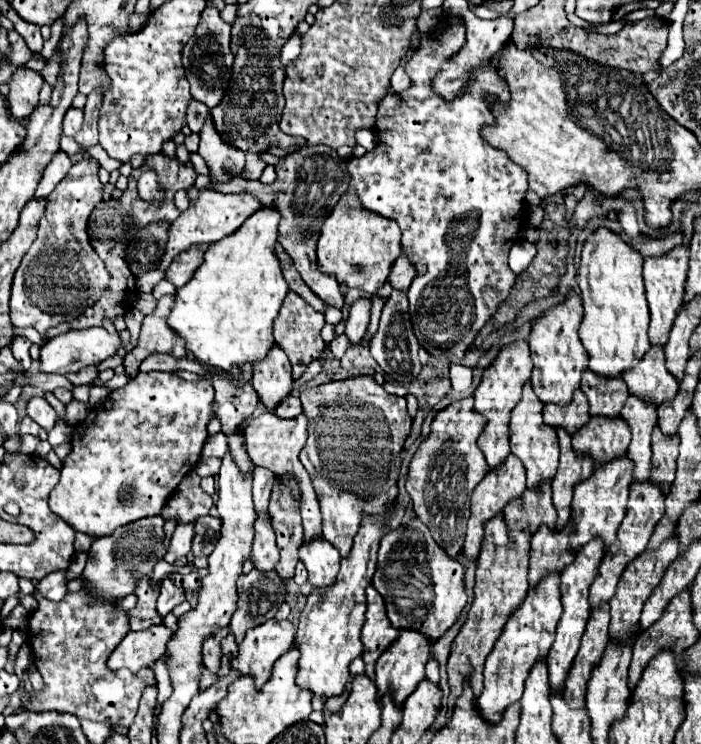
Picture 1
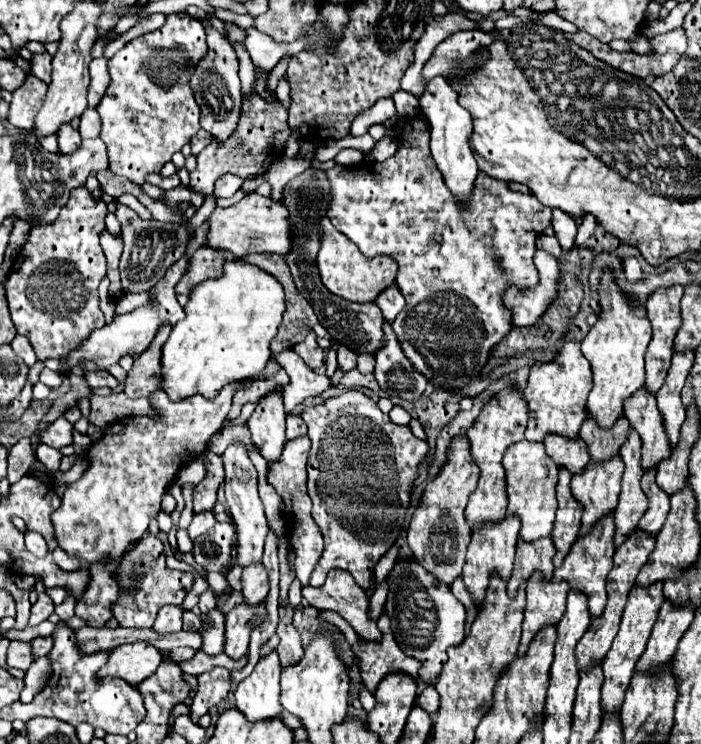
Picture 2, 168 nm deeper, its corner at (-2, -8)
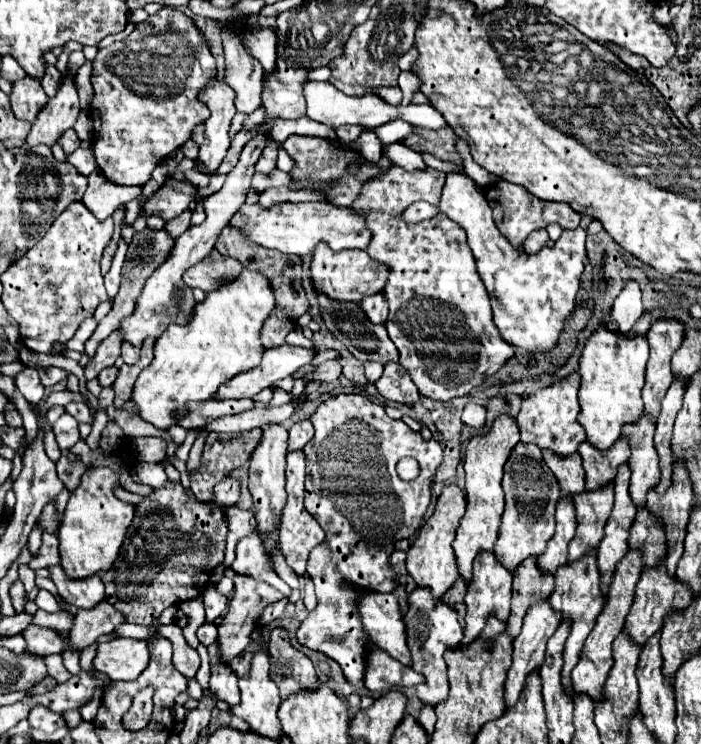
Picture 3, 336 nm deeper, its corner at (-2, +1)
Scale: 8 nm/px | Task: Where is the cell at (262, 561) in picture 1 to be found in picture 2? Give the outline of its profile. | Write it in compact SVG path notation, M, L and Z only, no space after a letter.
M255 563L243 569L243 597L247 603L257 605L269 593L269 575L263 563Z

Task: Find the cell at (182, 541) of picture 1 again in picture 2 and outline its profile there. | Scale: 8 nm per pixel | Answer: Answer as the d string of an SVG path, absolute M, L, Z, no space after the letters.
M199 513L193 517L193 523L189 525L189 537L191 539L197 539L199 535L203 535L207 529L211 529L215 525L215 519L213 515L205 515L205 513Z

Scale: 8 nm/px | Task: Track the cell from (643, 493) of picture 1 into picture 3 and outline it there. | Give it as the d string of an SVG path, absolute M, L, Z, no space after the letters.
M629 550L625 554L625 558L617 564L617 570L615 570L613 580L611 580L611 590L609 590L607 604L601 610L595 628L591 630L591 634L585 640L579 664L571 672L575 694L589 696L595 702L603 700L603 686L605 686L605 680L609 676L609 670L613 668L613 650L611 650L611 646L613 646L613 640L623 630L625 616L627 616L627 612L631 608L631 602L633 602L633 596L635 596L635 584L639 580L639 574L641 574L641 552L639 550Z

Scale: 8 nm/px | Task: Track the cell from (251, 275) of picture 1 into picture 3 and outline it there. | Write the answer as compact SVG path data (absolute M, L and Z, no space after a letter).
M243 270L235 282L225 282L215 292L209 292L205 302L195 306L195 316L187 326L171 324L161 338L155 342L155 360L151 366L141 370L131 400L137 406L139 418L153 424L159 430L167 430L177 424L179 418L187 414L187 402L191 400L213 400L221 384L233 376L255 368L261 362L263 346L259 340L259 330L275 306L273 290L269 280L253 270Z

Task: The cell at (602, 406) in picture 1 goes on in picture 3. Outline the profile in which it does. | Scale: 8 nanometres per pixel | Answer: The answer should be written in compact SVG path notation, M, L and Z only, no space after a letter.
M619 438L619 442L615 442L615 446L611 446L607 452L599 452L591 444L583 442L579 446L579 454L585 468L585 490L599 490L599 486L607 486L607 482L613 482L617 468L629 460L631 450L627 440Z

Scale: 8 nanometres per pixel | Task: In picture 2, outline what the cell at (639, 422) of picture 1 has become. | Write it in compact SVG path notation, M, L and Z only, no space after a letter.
M629 427L629 437L627 443L621 447L621 457L625 463L625 473L621 479L621 495L619 495L619 505L615 509L615 545L623 543L625 535L629 535L639 519L643 517L643 511L647 509L647 495L643 495L641 489L641 477L643 477L643 467L639 467L639 457L641 457L641 443L639 435L633 427Z

